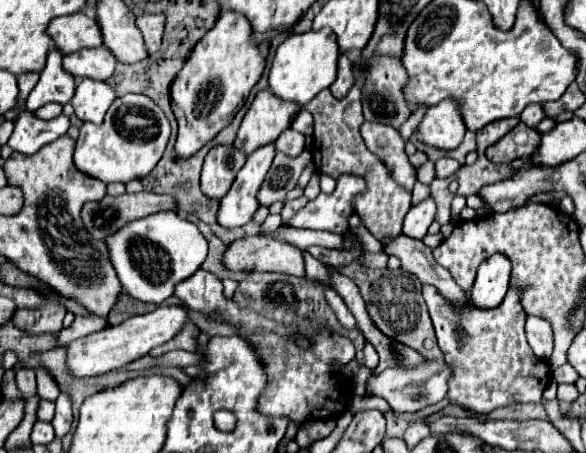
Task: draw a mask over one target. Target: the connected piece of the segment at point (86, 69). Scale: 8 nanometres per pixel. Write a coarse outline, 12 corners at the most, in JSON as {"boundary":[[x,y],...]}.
{"boundary":[[80,49],[64,57],[74,77],[106,81],[116,67],[110,49]]}

